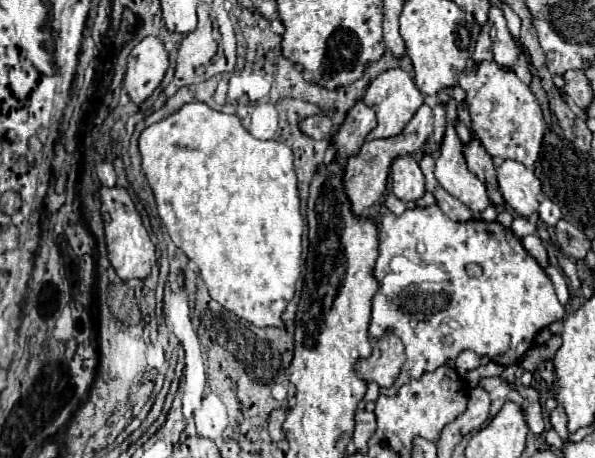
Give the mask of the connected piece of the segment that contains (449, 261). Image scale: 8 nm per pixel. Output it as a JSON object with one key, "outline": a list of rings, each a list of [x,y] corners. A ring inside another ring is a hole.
{"outline":[[[381,206],[381,226],[379,226],[379,248],[399,248],[399,254],[389,256],[385,262],[389,268],[385,276],[391,272],[391,260],[395,256],[405,256],[413,262],[421,264],[435,264],[439,266],[451,284],[455,284],[455,296],[453,294],[421,294],[421,322],[415,326],[409,326],[409,316],[411,312],[417,314],[417,308],[401,306],[405,308],[405,316],[393,314],[393,310],[379,310],[375,308],[369,324],[369,336],[377,338],[383,336],[385,332],[397,334],[403,344],[405,344],[405,364],[401,368],[399,378],[395,380],[395,386],[391,388],[381,388],[383,396],[395,396],[399,388],[407,382],[407,372],[411,378],[421,378],[427,372],[435,372],[439,366],[443,366],[447,360],[453,360],[457,354],[463,350],[473,350],[479,356],[489,356],[493,362],[501,366],[511,366],[517,364],[527,350],[535,346],[535,336],[541,328],[549,326],[555,320],[563,320],[565,308],[559,304],[555,296],[553,282],[545,274],[545,270],[537,264],[537,260],[523,248],[521,240],[509,230],[503,228],[499,222],[485,222],[485,220],[469,220],[469,222],[453,222],[449,220],[439,206],[427,206],[427,208],[411,208],[401,216],[395,216],[391,210]],[[469,263],[481,264],[483,276],[470,277],[466,272],[466,265]],[[431,310],[429,318],[425,312]]]}

